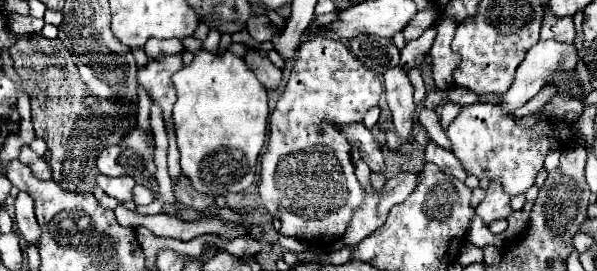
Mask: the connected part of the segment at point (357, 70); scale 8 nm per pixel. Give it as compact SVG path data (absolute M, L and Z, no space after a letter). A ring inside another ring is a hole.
M314 34L312 40L300 44L284 94L270 116L270 140L262 156L260 196L266 210L274 218L280 218L280 234L294 236L306 242L324 244L330 244L344 234L352 212L360 206L364 198L364 192L354 174L350 144L346 136L340 132L340 128L344 124L360 122L370 108L380 104L380 94L382 80L378 78L378 74L374 74L362 62L358 62L358 58L354 58L354 54L344 42L332 40L322 34Z

